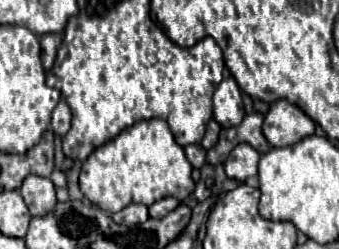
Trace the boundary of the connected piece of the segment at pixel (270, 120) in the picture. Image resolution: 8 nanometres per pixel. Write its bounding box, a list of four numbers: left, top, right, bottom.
[263,99,315,147]

